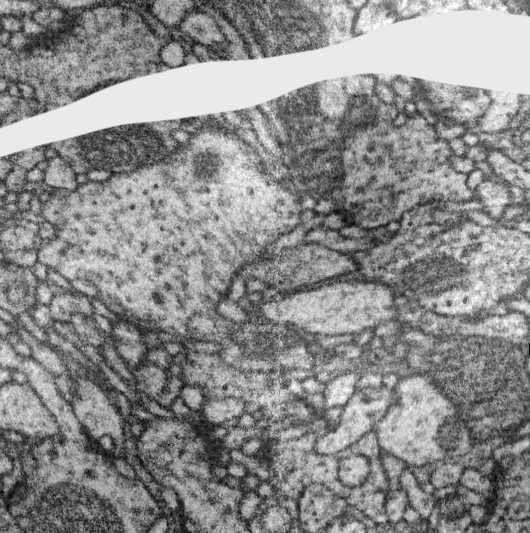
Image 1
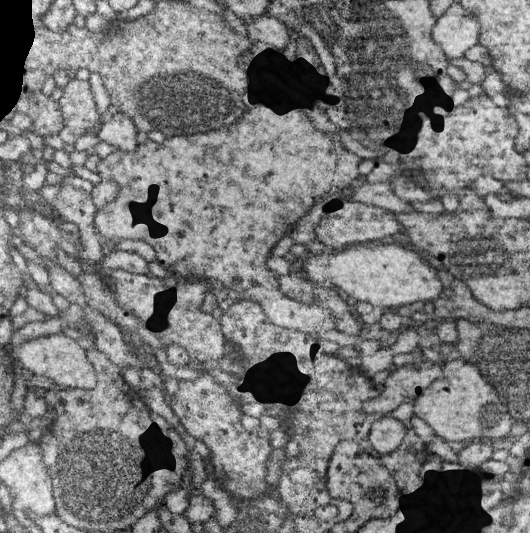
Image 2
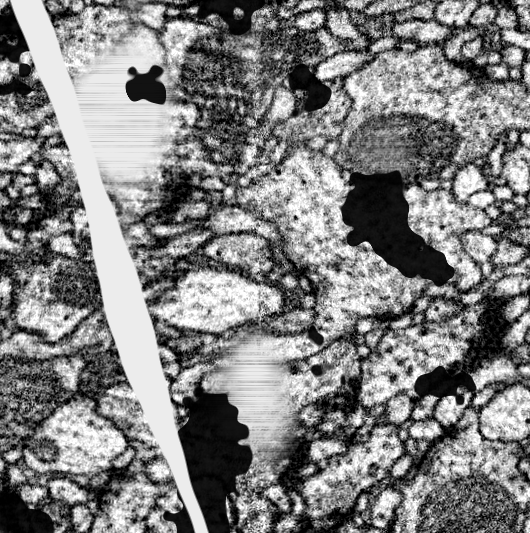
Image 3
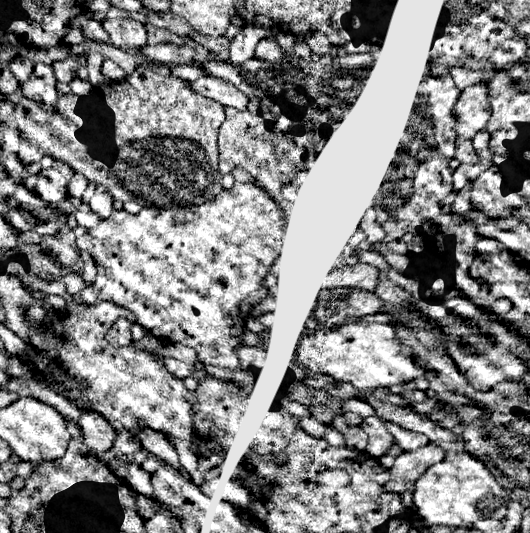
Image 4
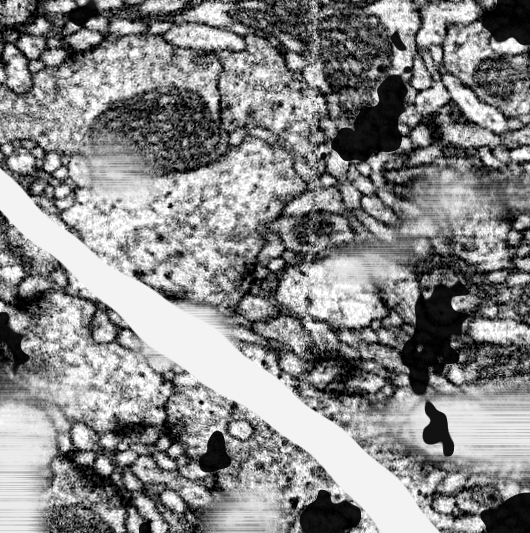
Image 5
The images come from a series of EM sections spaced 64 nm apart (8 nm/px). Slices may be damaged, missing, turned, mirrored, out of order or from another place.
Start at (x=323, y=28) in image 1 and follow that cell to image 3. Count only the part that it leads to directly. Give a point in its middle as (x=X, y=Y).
(x=230, y=77)

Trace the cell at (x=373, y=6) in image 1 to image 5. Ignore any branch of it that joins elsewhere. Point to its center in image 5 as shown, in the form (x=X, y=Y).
(x=435, y=19)

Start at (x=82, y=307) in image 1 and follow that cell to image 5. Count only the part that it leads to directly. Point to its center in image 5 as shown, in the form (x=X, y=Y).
(x=102, y=330)

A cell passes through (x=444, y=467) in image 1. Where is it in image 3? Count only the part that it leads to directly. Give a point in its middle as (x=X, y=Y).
(x=59, y=488)

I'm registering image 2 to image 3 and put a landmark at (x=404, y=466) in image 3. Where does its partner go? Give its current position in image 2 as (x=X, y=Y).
(x=169, y=423)

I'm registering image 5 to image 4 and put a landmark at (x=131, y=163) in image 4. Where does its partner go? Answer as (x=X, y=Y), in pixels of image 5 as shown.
(x=113, y=130)

